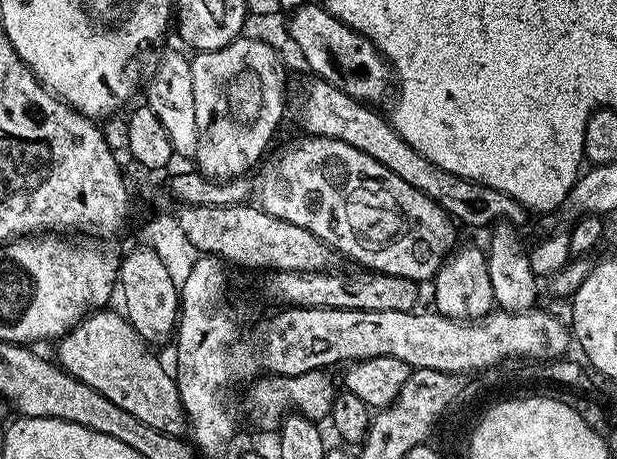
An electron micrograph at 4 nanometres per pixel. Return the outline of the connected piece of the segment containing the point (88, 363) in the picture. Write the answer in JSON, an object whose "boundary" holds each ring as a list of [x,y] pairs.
{"boundary":[[[100,308],[88,313],[83,321],[78,322],[68,334],[58,339],[57,346],[59,346],[58,365],[68,370],[77,380],[89,384],[89,388],[97,388],[101,396],[113,400],[113,404],[125,408],[125,412],[130,412],[132,416],[137,416],[137,420],[142,420],[144,424],[157,428],[157,432],[162,434],[179,436],[188,429],[187,414],[183,411],[181,404],[181,392],[172,371],[168,367],[166,370],[151,355],[152,347],[144,342],[143,337],[131,327],[131,323],[122,313],[114,314],[111,308]]]}

